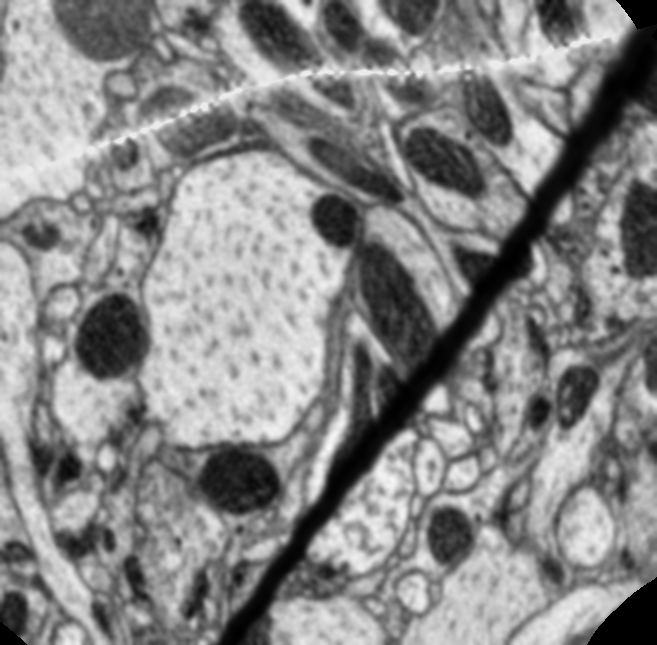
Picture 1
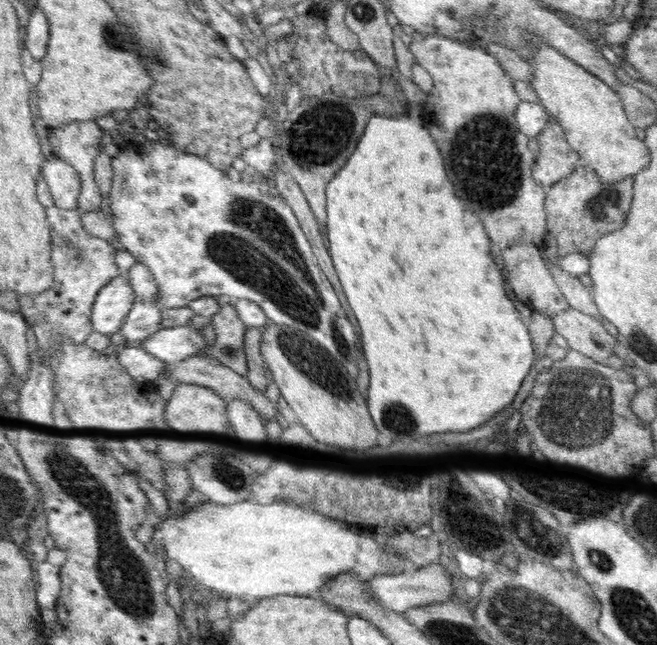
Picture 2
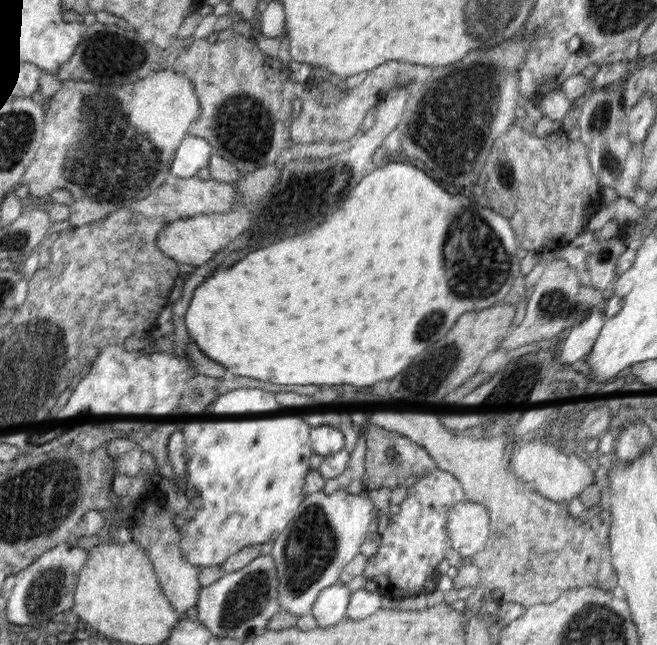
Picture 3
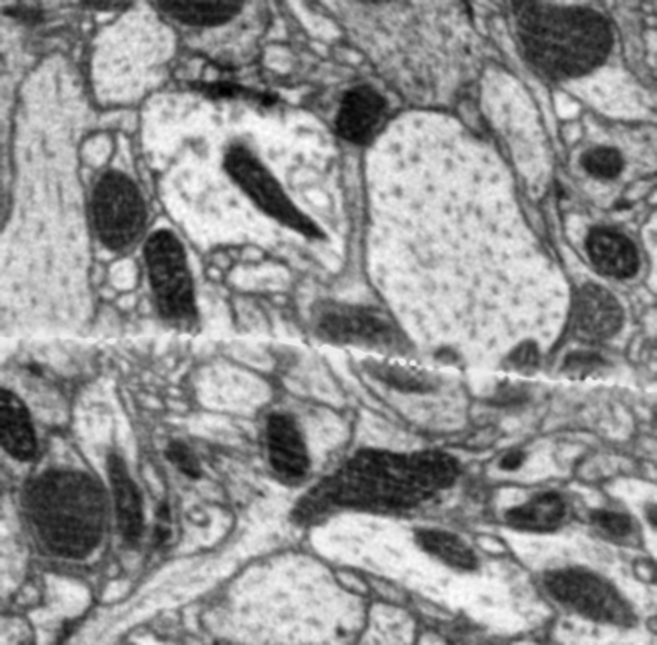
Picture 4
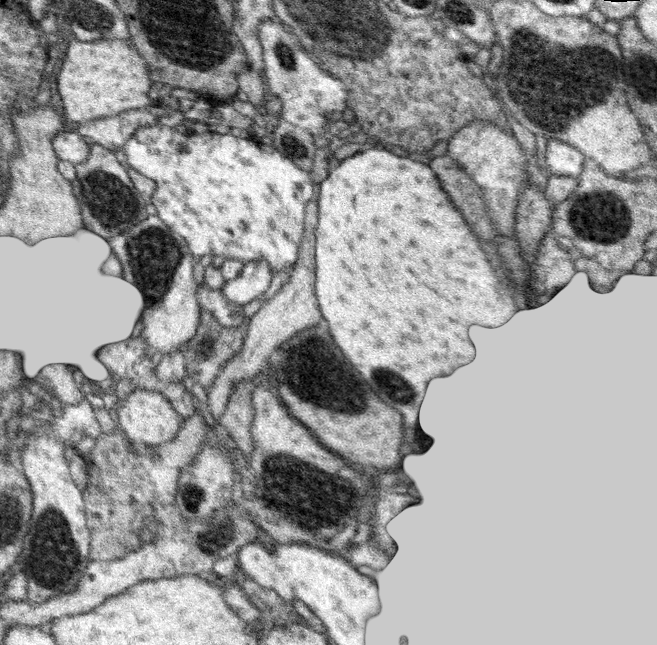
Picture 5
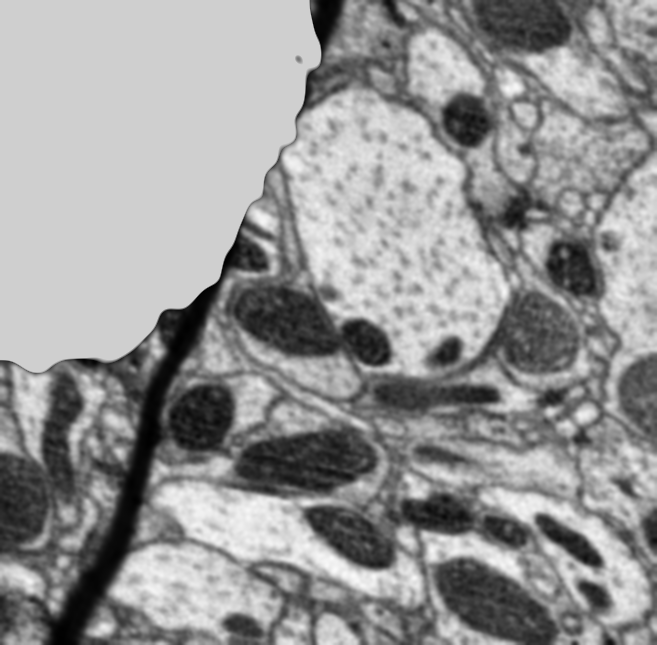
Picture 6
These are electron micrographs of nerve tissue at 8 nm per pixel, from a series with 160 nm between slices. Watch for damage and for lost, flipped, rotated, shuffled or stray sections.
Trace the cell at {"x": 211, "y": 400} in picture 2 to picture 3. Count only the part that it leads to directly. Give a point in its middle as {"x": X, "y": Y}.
{"x": 468, "y": 527}

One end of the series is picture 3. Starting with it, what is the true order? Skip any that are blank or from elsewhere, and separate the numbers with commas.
3, 5, 4, 6, 1, 2

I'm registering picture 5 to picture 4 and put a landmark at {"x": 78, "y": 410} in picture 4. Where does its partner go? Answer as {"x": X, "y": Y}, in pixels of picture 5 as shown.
{"x": 19, "y": 403}

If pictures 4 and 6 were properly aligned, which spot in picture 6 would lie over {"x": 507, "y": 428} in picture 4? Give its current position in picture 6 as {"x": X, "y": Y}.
{"x": 406, "y": 425}

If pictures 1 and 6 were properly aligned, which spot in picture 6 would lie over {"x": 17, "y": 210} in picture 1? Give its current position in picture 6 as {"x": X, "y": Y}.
{"x": 625, "y": 159}

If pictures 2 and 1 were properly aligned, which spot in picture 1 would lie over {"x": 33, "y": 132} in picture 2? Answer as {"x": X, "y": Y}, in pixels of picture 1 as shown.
{"x": 399, "y": 636}

